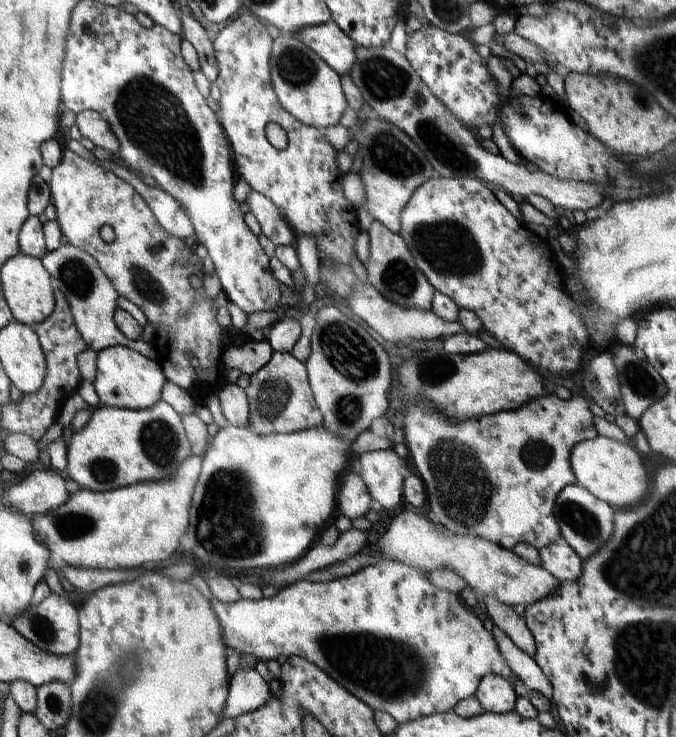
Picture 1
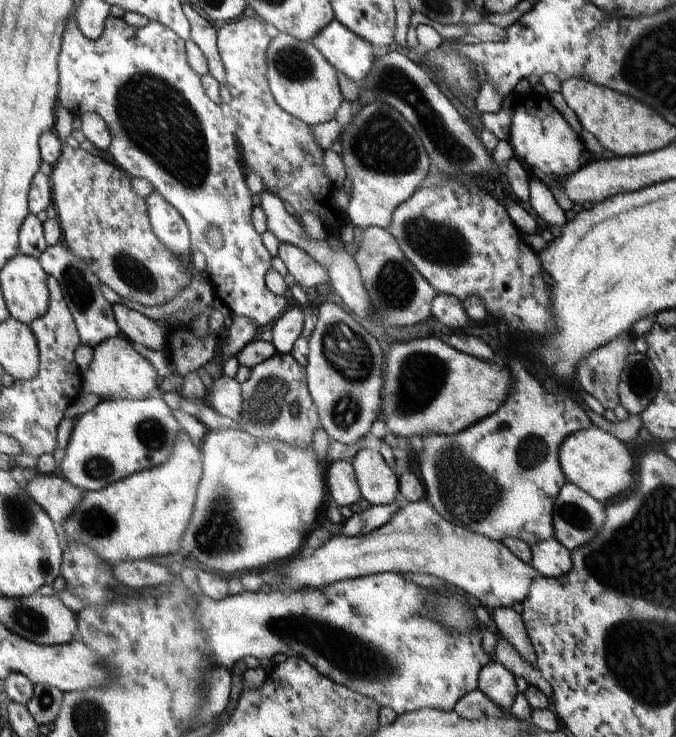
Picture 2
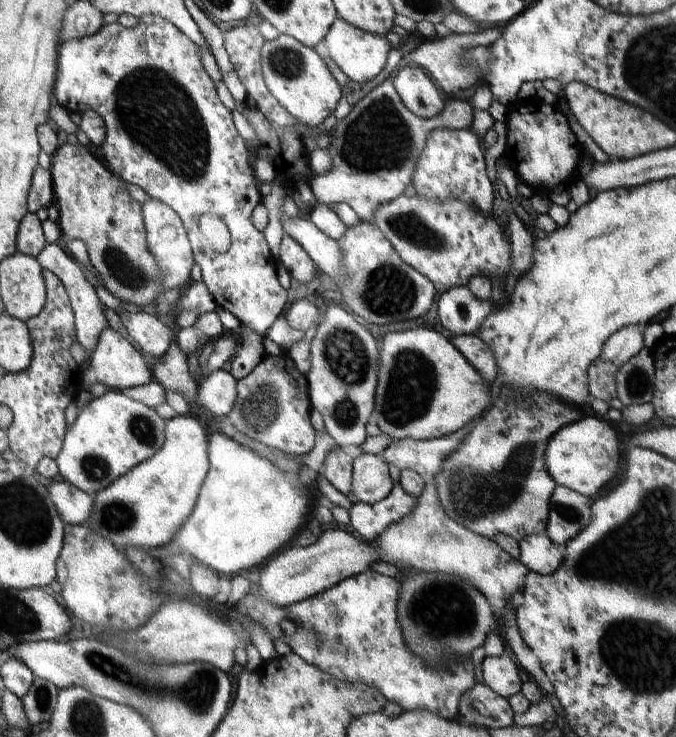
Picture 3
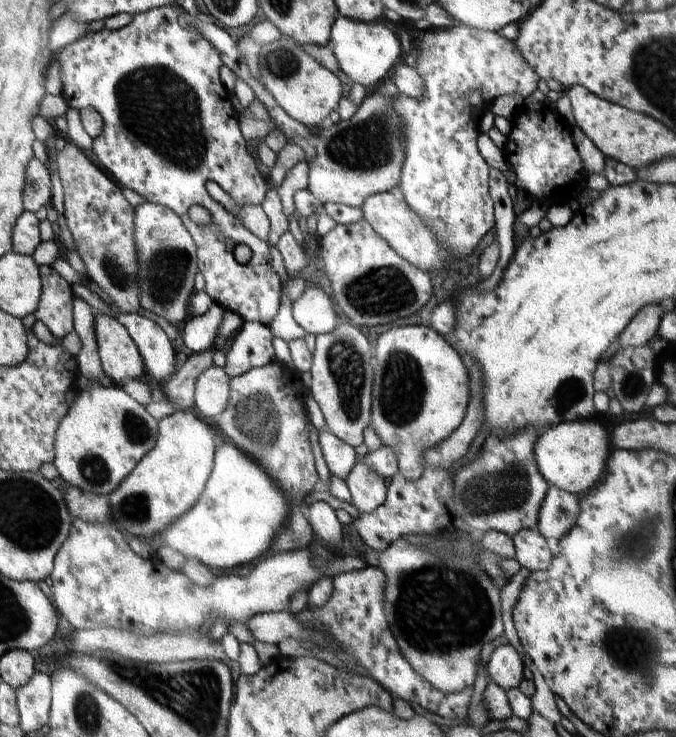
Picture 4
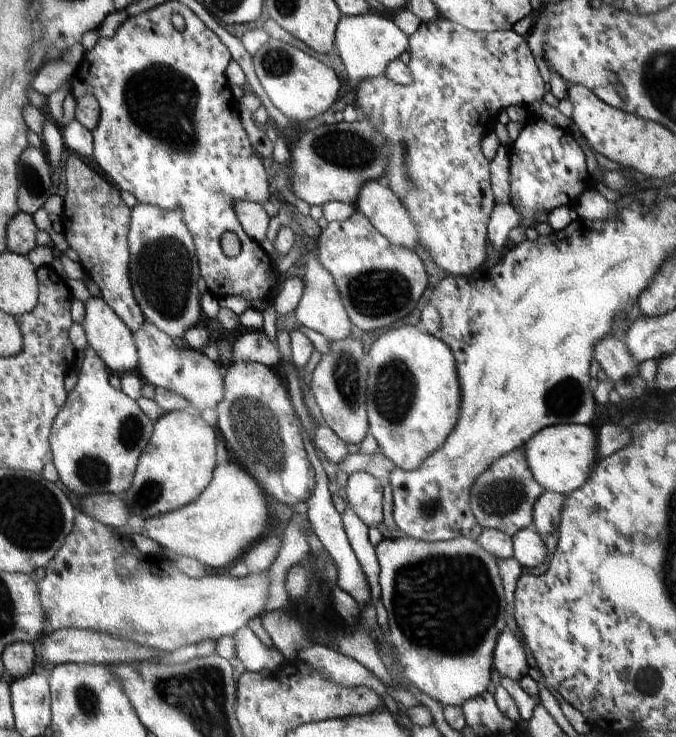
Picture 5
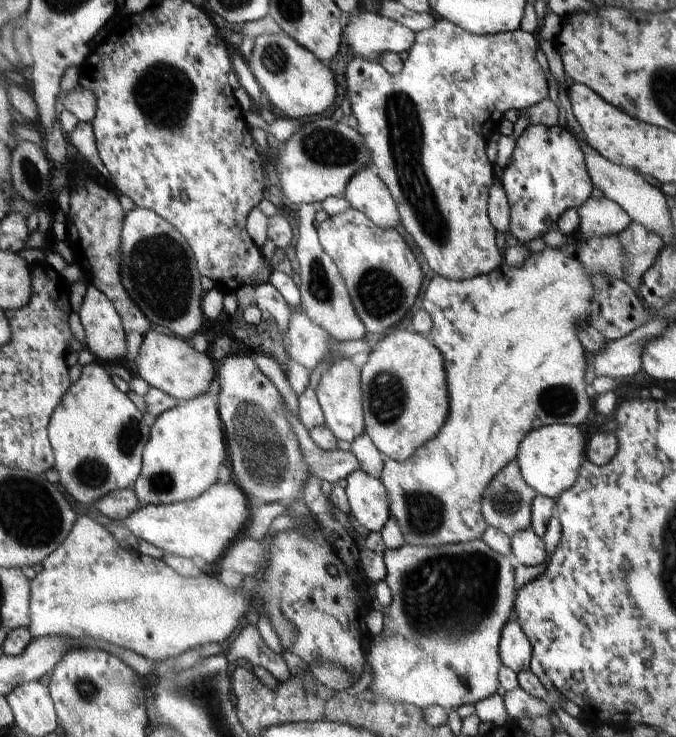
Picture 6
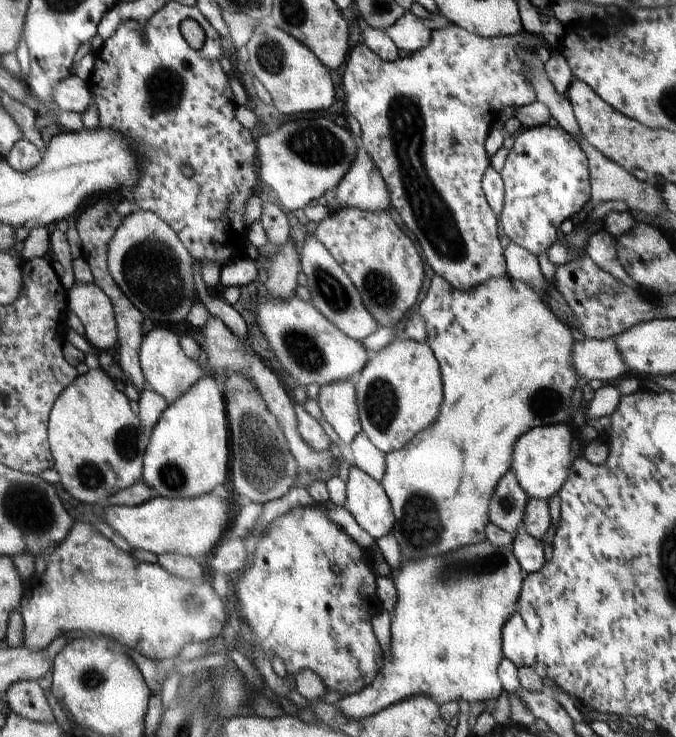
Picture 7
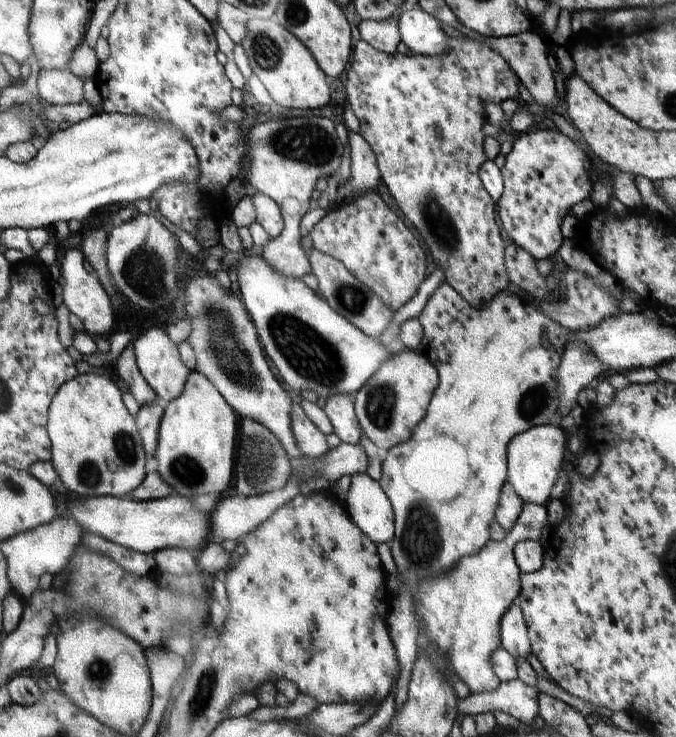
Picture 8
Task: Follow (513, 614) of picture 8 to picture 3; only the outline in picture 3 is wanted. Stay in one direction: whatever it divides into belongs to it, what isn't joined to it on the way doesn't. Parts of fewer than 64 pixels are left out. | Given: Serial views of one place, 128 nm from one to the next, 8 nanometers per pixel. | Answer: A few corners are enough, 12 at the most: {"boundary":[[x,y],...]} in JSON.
{"boundary":[[511,654],[487,656],[484,681],[508,700],[521,692]]}

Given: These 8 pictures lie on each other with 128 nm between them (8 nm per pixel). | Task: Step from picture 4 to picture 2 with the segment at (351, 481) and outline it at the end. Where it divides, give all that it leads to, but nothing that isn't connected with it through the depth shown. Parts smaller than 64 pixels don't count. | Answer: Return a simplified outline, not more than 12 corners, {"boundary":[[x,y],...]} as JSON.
{"boundary":[[360,449],[351,465],[362,498],[395,502],[399,480],[378,451]]}

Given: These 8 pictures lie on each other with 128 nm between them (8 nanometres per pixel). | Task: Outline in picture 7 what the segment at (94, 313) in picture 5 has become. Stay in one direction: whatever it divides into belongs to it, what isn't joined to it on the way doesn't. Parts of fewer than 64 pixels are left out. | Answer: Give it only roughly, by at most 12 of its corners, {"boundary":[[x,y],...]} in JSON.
{"boundary":[[96,284],[67,287],[66,310],[101,353],[117,346],[110,297]]}

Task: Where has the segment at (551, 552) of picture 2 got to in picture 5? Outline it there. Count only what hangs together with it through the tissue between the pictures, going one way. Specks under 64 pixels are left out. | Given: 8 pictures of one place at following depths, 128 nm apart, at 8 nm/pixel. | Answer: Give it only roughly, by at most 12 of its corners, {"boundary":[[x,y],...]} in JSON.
{"boundary":[[532,527],[512,536],[524,571],[546,562],[545,538]]}

